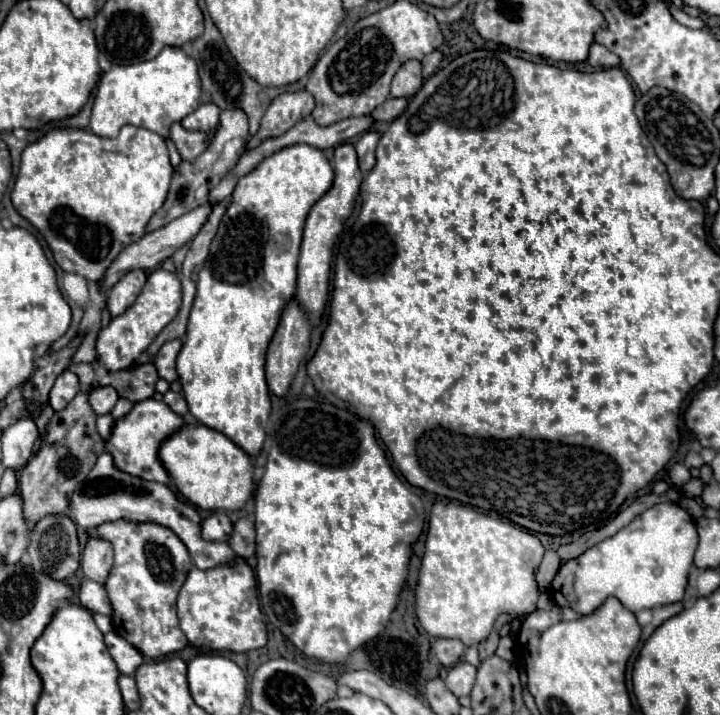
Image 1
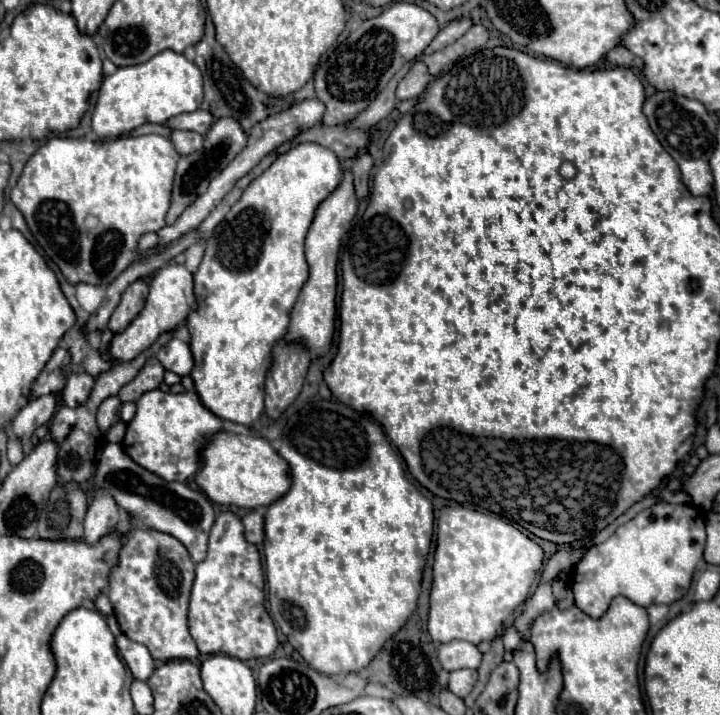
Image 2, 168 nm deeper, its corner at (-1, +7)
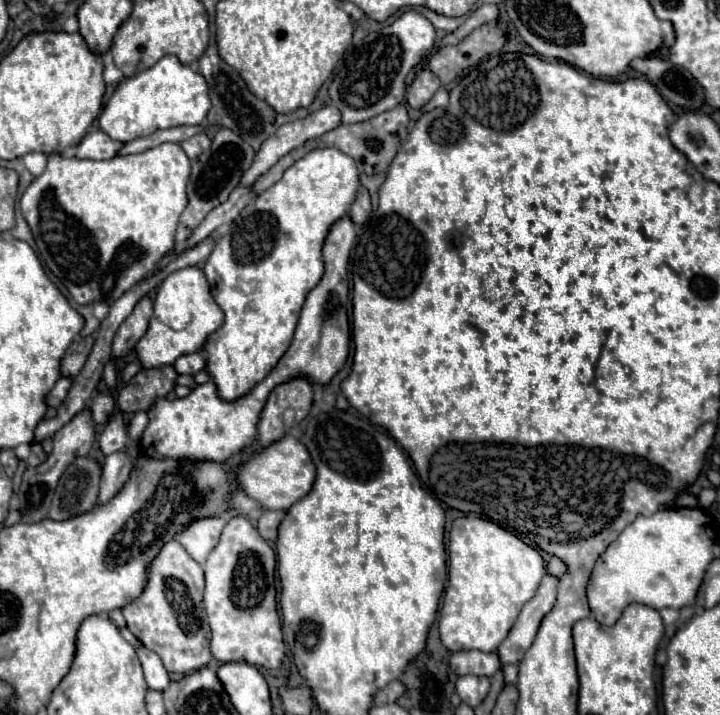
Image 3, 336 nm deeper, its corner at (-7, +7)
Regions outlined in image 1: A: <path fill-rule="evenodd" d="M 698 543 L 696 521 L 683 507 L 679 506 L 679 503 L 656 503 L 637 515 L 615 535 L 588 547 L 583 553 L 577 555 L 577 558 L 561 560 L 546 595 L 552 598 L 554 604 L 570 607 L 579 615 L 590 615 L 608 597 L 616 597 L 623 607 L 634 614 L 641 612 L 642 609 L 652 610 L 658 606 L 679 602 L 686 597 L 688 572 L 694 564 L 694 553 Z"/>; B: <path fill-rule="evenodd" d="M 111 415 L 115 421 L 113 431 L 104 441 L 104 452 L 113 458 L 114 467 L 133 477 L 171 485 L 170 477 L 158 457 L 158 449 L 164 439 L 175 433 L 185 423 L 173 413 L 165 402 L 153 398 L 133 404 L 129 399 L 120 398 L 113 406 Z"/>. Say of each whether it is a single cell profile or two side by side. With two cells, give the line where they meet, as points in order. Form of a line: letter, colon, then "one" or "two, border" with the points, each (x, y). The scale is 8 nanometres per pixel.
A: one
B: two, border (134, 404), (127, 414), (115, 419)

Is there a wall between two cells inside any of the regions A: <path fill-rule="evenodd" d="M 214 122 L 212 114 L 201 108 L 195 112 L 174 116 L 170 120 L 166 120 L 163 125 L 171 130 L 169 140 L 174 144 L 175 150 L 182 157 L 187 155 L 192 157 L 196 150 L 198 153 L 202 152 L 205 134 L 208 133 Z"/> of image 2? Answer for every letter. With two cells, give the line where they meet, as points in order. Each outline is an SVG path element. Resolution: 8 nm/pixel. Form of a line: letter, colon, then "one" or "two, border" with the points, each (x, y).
A: two, border (171, 131), (182, 129), (196, 131), (204, 135)

